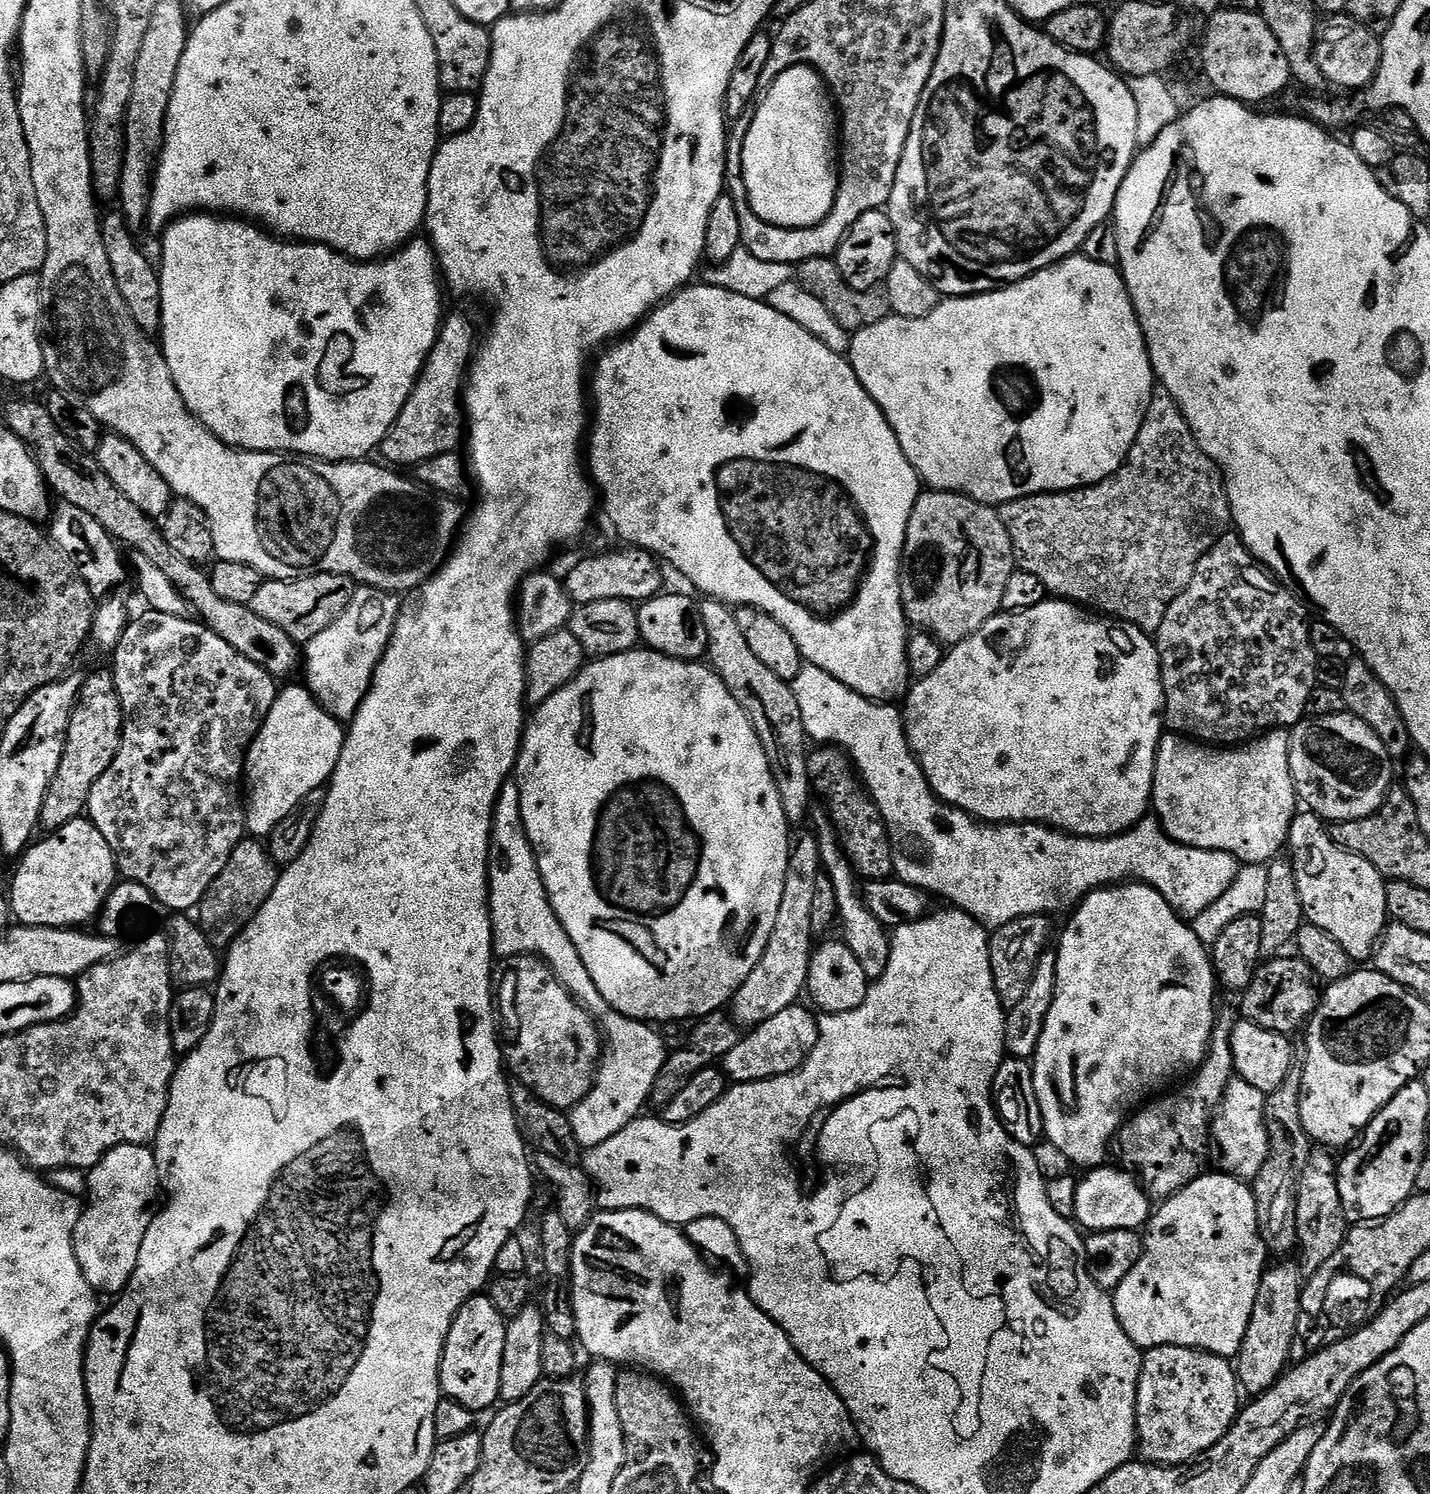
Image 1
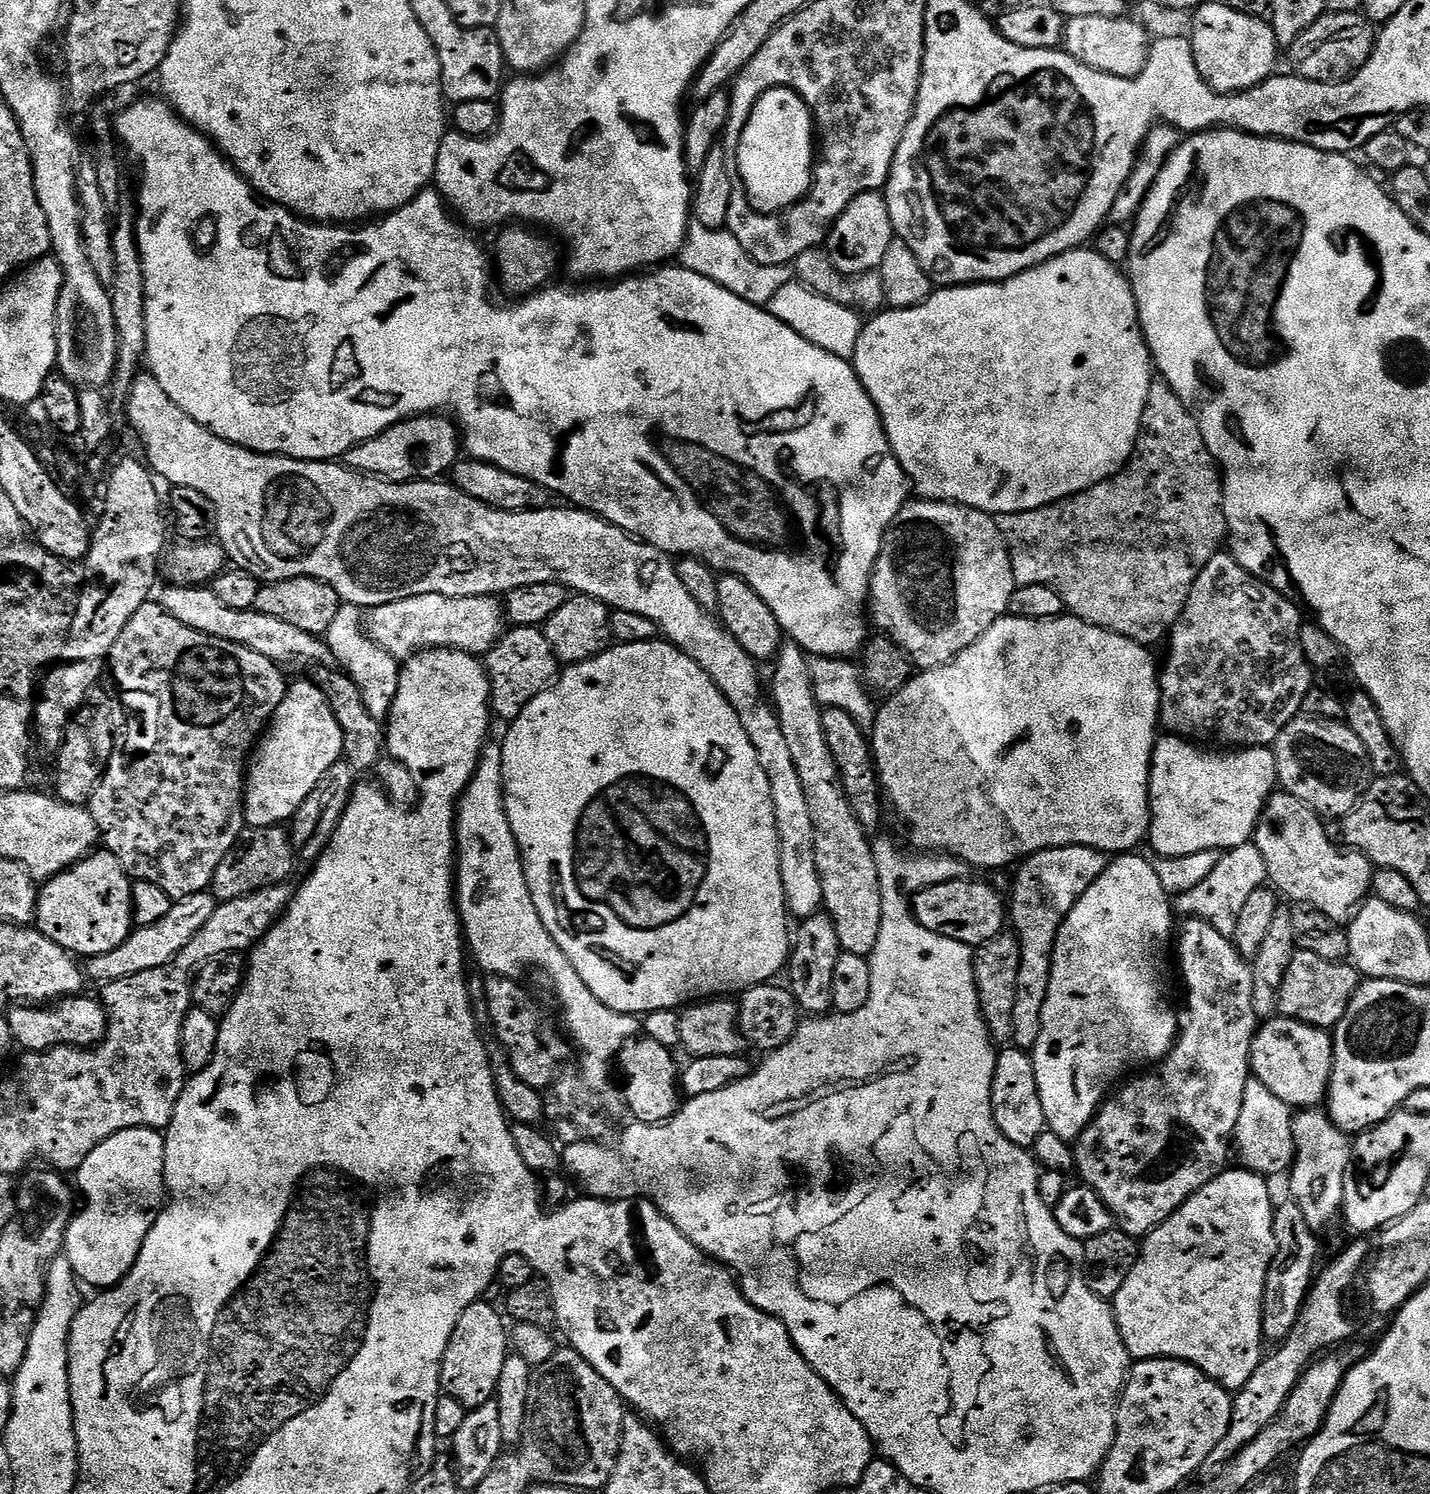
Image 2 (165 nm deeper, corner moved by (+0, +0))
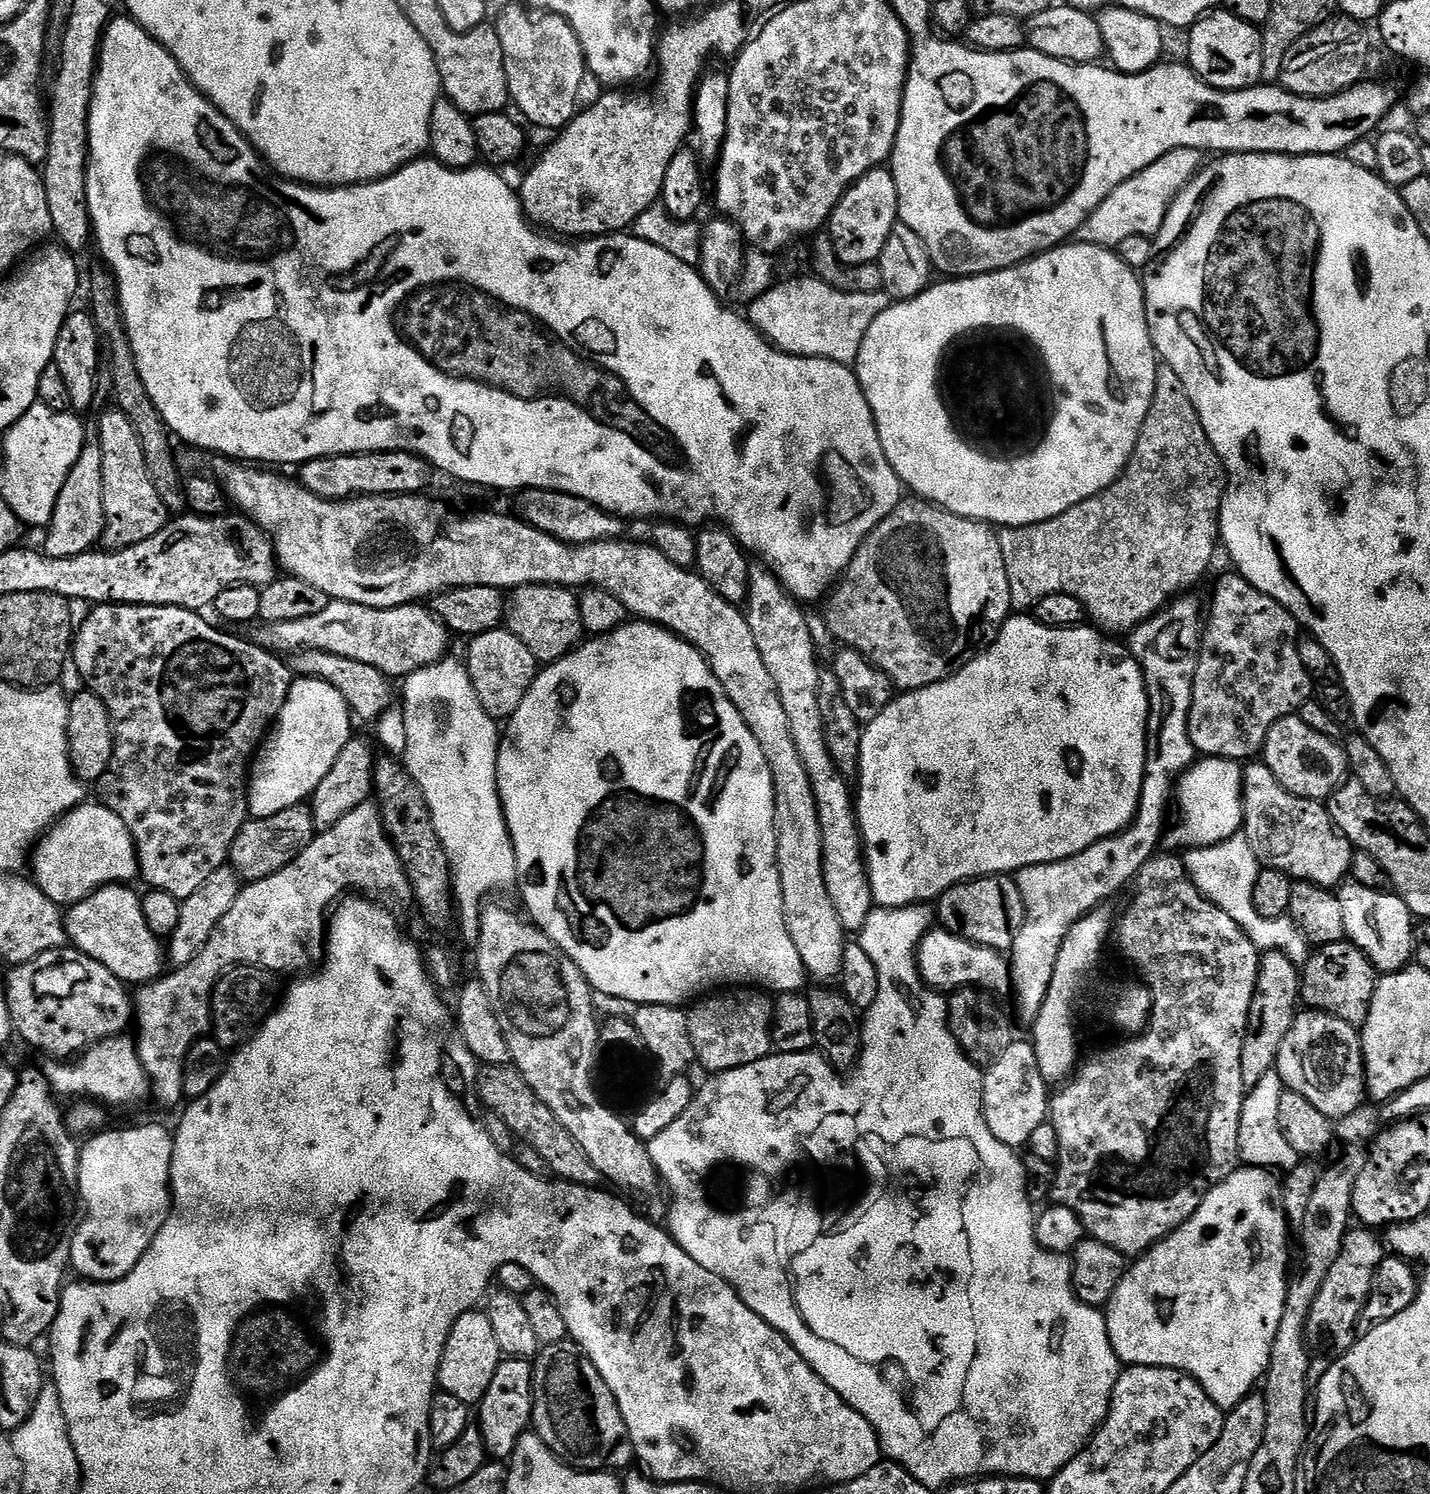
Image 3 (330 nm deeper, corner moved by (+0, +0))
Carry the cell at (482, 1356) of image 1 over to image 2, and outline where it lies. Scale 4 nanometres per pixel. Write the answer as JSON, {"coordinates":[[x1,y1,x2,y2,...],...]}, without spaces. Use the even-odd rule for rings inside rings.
{"coordinates":[[484,1303,471,1304,462,1318,458,1318,458,1326,454,1326,454,1334,440,1363,443,1395,462,1402,469,1410,495,1397,498,1377,502,1375,502,1362,506,1362,510,1354,510,1332,507,1327,504,1329,505,1317,496,1313,494,1305]]}

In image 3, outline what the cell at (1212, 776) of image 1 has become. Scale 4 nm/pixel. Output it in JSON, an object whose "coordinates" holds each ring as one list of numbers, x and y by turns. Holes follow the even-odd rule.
{"coordinates":[[1204,756,1182,776,1176,788,1180,821,1167,833,1172,850,1205,848,1237,835,1244,826,1244,768,1235,760]]}

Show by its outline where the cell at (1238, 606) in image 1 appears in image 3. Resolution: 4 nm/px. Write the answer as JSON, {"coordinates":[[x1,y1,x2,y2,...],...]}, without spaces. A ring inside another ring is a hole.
{"coordinates":[[1231,575,1222,577,1212,592,1212,612,1210,608,1202,647,1198,653,1188,733,1197,753,1248,762,1263,753,1266,738,1279,720,1297,715,1300,707,1313,699,1314,677,1306,670,1306,666,1302,666,1302,658,1298,658,1302,629,1290,610,1286,610,1286,606,1274,598,1262,594,1262,590,1246,582,1244,576]]}

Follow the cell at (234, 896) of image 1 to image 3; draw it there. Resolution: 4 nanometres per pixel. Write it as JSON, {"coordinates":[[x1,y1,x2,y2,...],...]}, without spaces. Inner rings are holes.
{"coordinates":[[295,804,270,818,247,819,244,821,238,838,232,843,230,866,239,874,241,881,251,882,270,878,270,874,278,874,302,850,306,850,317,835,316,824,312,820,311,807]]}

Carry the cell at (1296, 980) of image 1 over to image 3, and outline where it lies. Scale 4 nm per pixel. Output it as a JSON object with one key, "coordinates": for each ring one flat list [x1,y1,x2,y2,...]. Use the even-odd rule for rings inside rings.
{"coordinates":[[1347,939,1319,945,1302,968,1300,999,1309,1009,1328,1012,1346,1022,1363,1026,1370,1014,1378,971,1368,956]]}

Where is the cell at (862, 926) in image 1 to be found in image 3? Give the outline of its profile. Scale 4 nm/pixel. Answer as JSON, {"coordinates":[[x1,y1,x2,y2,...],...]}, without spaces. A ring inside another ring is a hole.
{"coordinates":[[756,562,749,567,746,615,750,634,754,634,754,642,758,642,758,654,762,654,762,662,770,678,774,678,778,698,782,698,782,706,790,718,790,734,794,738,794,746,798,746,798,758,802,758,802,766,806,766,806,774,814,790,822,830,826,890,845,933,859,934,874,907,868,866,864,863,864,841,860,838,860,823,856,820,853,789,848,789,828,742,825,705,820,703,822,665,816,661,818,649,814,638,810,638,805,609,800,608,803,608,801,601,784,589,784,583,767,564]]}

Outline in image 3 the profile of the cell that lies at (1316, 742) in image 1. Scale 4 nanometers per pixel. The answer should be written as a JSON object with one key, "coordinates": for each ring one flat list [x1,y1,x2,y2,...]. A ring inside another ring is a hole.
{"coordinates":[[1299,715,1287,716,1270,730,1264,743,1262,762,1290,794,1324,802,1334,795,1350,776,1345,745,1336,743,1340,742,1326,734,1318,734,1318,730,1310,730,1310,726,1306,726,1306,722,1302,722]]}

